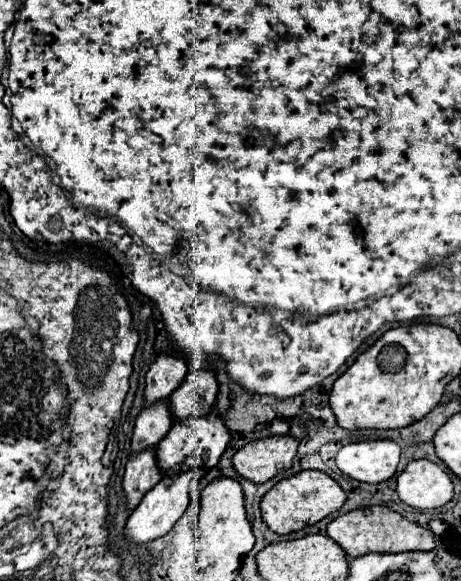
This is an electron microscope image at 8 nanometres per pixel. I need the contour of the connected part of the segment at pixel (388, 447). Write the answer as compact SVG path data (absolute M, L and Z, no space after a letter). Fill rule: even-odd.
M390 439L360 441L344 445L336 455L342 473L364 483L382 483L390 479L400 463L400 447Z

